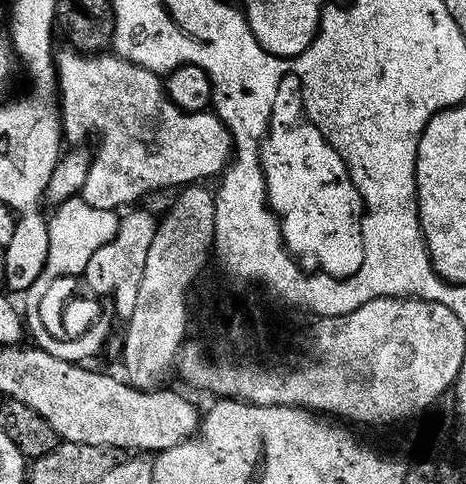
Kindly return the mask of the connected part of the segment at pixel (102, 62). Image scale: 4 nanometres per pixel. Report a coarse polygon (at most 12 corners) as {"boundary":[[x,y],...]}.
{"boundary":[[65,48],[64,141],[99,134],[79,193],[116,211],[220,175],[233,138],[162,77]]}

